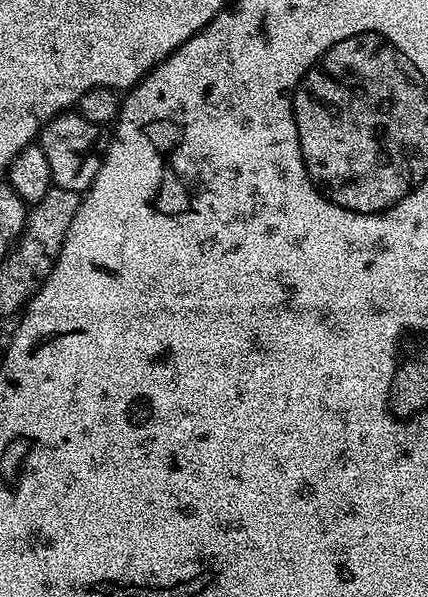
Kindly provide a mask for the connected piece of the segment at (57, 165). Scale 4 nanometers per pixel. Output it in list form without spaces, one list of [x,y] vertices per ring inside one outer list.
[[[66,111],[52,117],[42,127],[39,144],[43,155],[47,155],[54,186],[84,194],[85,190],[91,187],[91,183],[95,183],[95,175],[99,175],[107,144],[107,133],[102,126],[88,122],[77,111]]]

